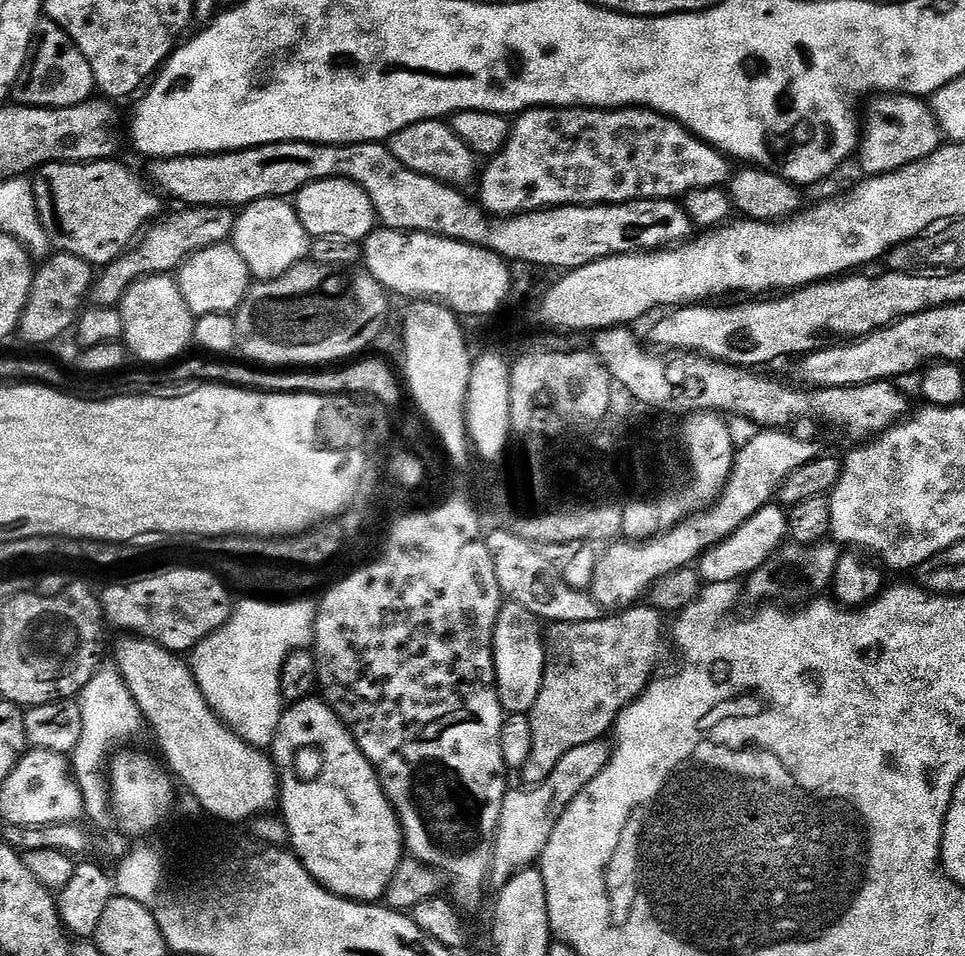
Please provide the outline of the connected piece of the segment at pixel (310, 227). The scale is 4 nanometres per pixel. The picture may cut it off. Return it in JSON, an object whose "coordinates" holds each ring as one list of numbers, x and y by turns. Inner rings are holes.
{"coordinates":[[319,180,294,197,294,207,309,237,333,236,364,241,377,227,378,217,366,190,349,180]]}

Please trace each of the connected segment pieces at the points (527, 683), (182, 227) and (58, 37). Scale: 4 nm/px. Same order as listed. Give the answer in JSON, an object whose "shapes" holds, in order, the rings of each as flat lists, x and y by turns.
{"shapes":[[[511,602,500,609,499,622,492,649,496,655,496,687,504,701,508,714,528,714,538,702,538,694,544,689,544,667,546,666,546,636,540,633,541,625,536,616]],[[193,207,191,210,184,211,186,212,182,213,177,220,170,221,168,225,157,223,143,237,144,242,142,240,135,250,125,252,119,260,107,265,101,271,104,272,101,276,99,273,99,287,100,284,104,287,104,296,112,306,119,305,124,298,125,290,134,281,145,276,175,273,193,252,199,252,201,248,209,248,211,244,225,243,236,226,237,213,231,208]],[[55,26,46,28,35,45,34,55,23,81,23,103,29,108,70,108,93,99,97,87,89,60,82,54,82,50,78,50,78,46,64,29]]]}

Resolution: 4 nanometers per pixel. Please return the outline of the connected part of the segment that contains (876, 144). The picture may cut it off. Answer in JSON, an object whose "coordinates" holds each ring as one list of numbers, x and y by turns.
{"coordinates":[[880,94,862,116,858,160,865,177,891,176,906,166,932,156,942,146,940,124,923,99,903,94]]}

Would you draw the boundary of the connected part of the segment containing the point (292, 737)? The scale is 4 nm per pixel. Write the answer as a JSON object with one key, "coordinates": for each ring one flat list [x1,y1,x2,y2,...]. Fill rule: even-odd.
{"coordinates":[[320,698,295,701,280,719,274,750,294,748,298,752,318,752,320,760,328,764,328,778,310,788,278,782,278,804,284,807,282,819,288,827,291,851,304,869,335,896,357,902,379,901,379,896,381,899,387,893,388,883,401,860,405,859,406,849,400,820,380,785,375,768,356,745,351,730]]}

